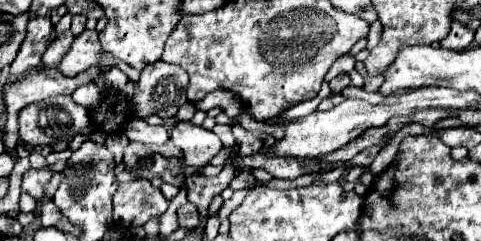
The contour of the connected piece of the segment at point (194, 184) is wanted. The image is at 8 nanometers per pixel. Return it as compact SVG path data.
M234 145L226 165L222 167L222 171L216 177L198 177L198 175L190 175L186 177L186 187L188 187L188 201L192 201L198 211L200 211L200 219L206 219L206 211L210 201L220 195L230 181L234 179L234 167L232 167L232 159L238 155L238 145Z

